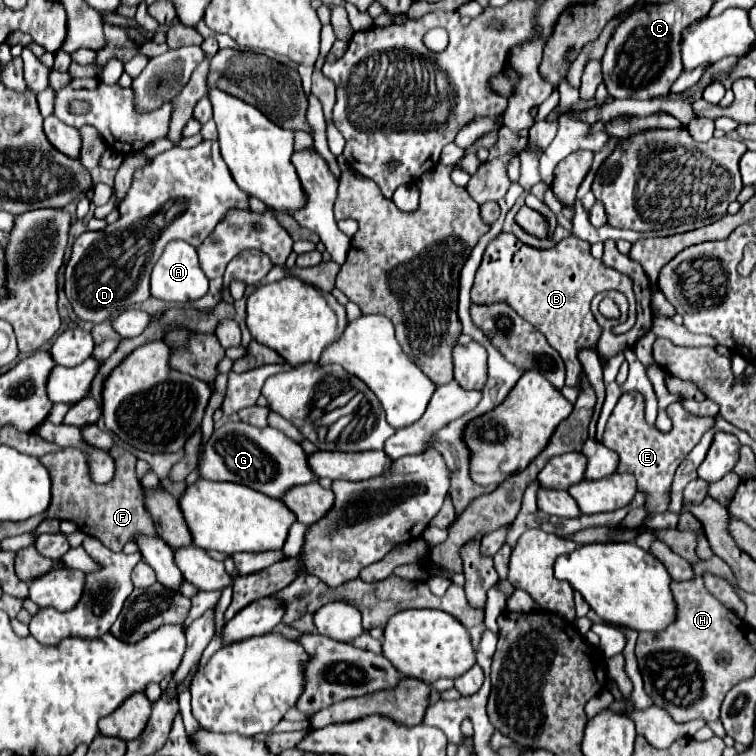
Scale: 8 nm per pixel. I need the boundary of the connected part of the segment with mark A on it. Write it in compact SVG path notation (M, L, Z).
M170 242L160 256L160 260L154 264L152 270L152 296L166 300L166 302L190 302L198 300L208 292L208 278L204 276L196 248L186 244L186 242Z

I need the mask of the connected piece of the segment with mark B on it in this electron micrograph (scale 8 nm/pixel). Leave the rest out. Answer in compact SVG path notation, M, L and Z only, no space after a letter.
M500 232L484 252L470 296L474 304L506 302L512 310L516 310L520 318L530 322L546 336L546 340L550 340L554 350L564 354L565 385L580 386L580 376L584 372L578 360L580 348L596 350L602 332L592 316L590 302L598 292L604 290L620 290L626 296L628 318L614 327L613 333L619 335L628 332L636 322L636 299L630 278L596 260L590 254L588 242L568 236L548 250L538 250L520 242L512 232Z

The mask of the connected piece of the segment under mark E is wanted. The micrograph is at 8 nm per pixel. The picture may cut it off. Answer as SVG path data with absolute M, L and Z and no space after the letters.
M626 392L620 396L608 424L602 444L610 450L618 452L620 466L618 472L630 472L638 480L638 490L644 490L648 494L646 510L650 512L648 518L660 514L668 506L668 490L672 476L678 468L678 464L688 456L688 452L698 444L700 436L712 428L712 418L698 418L688 414L678 402L668 406L668 416L674 422L674 432L660 432L654 426L648 426L644 422L644 400L638 392Z

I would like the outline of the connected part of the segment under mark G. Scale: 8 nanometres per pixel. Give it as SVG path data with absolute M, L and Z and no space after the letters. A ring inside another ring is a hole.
M226 422L218 430L214 430L204 448L198 470L200 476L206 480L240 482L272 498L282 498L294 486L320 480L312 472L308 456L300 444L288 440L276 428L256 428L246 422Z

